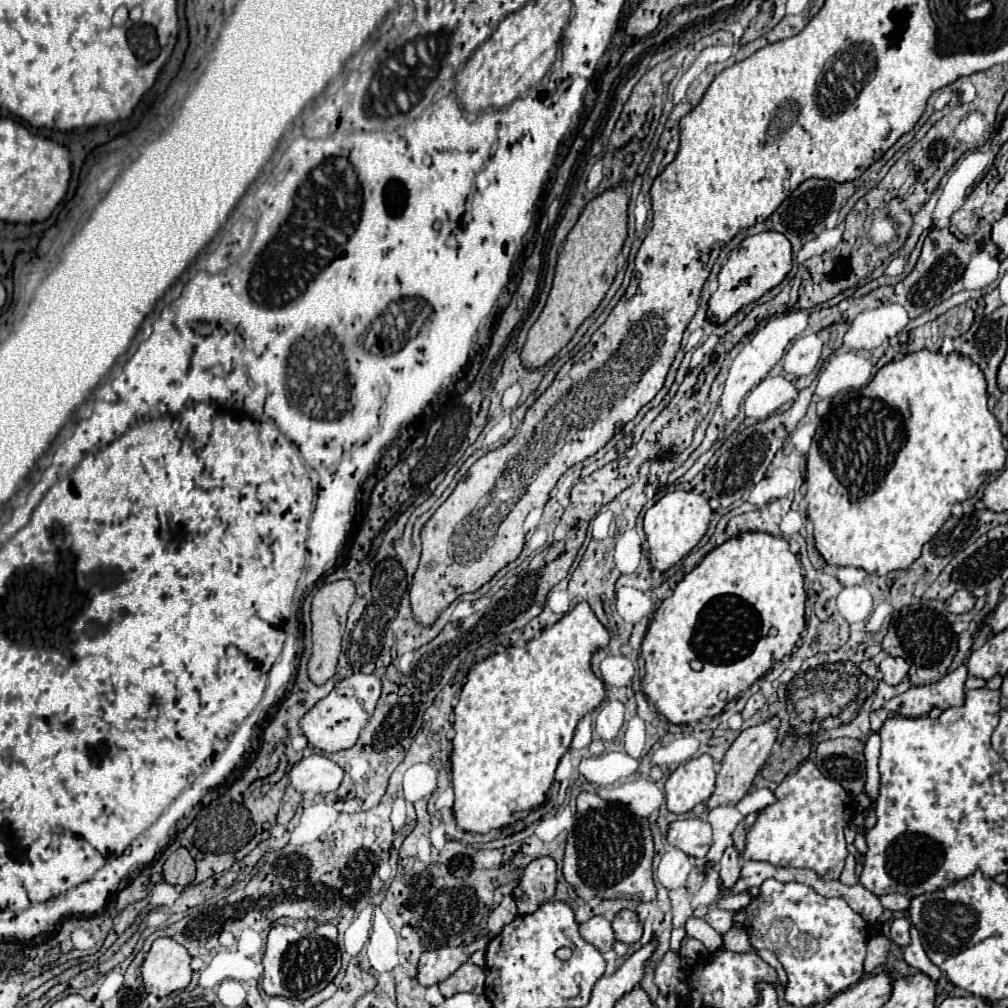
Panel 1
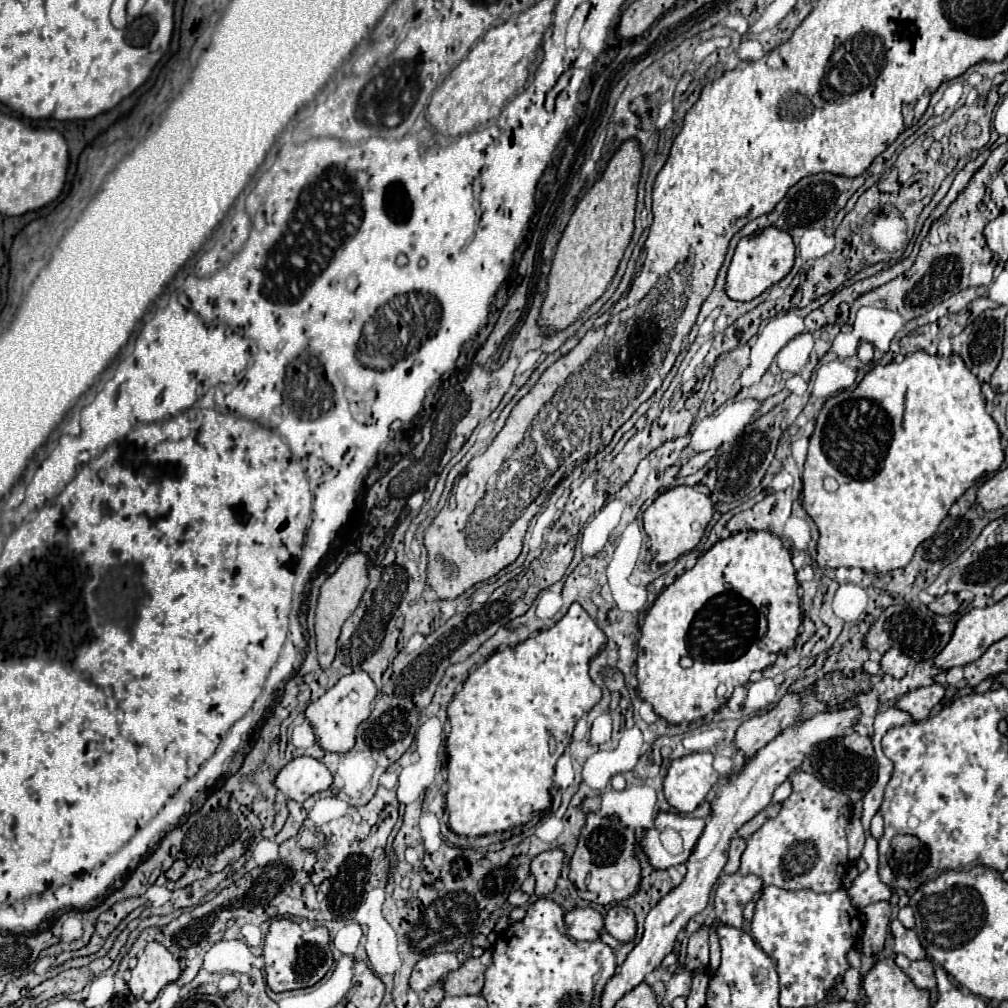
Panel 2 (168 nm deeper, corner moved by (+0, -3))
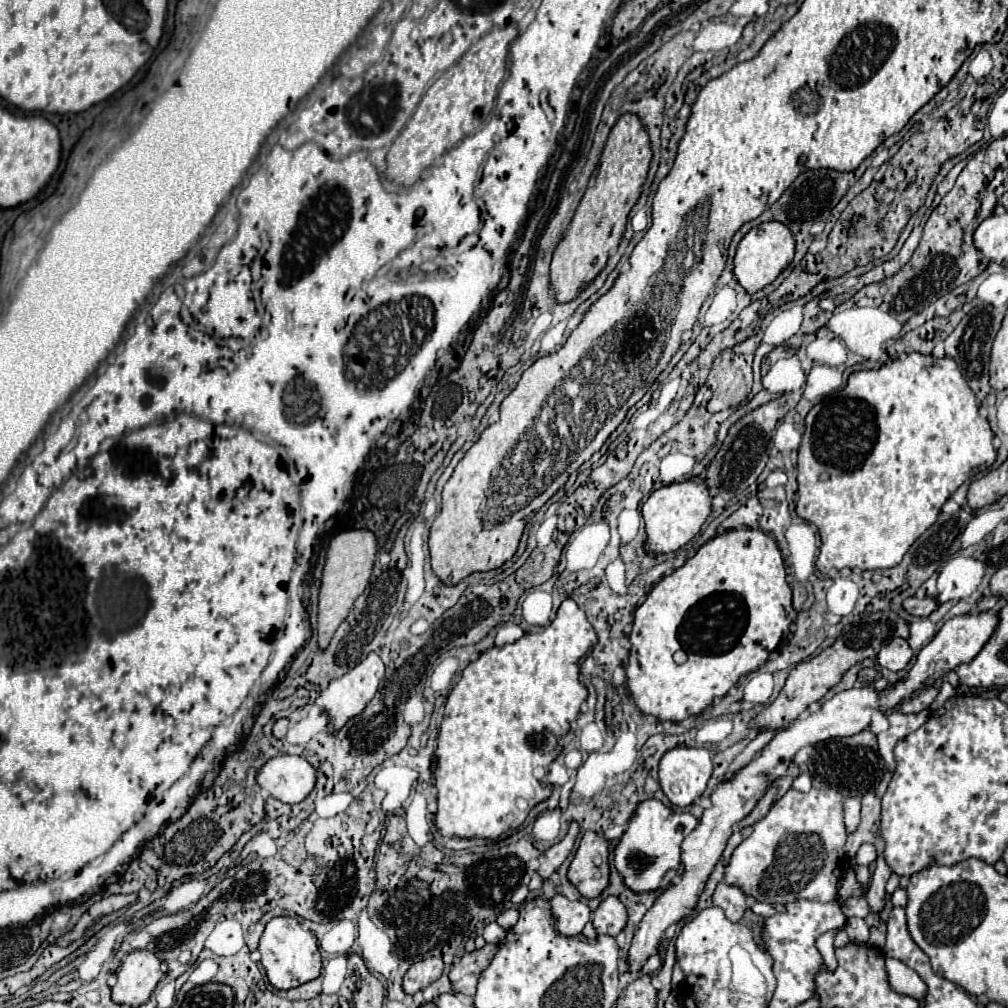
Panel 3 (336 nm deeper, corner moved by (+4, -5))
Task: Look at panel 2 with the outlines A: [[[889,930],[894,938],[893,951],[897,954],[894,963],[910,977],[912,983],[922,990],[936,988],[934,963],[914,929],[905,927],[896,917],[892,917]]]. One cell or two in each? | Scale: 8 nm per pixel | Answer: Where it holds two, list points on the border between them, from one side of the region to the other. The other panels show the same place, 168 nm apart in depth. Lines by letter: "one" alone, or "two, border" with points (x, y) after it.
A: two, border (897, 955), (902, 953), (910, 959), (928, 959)

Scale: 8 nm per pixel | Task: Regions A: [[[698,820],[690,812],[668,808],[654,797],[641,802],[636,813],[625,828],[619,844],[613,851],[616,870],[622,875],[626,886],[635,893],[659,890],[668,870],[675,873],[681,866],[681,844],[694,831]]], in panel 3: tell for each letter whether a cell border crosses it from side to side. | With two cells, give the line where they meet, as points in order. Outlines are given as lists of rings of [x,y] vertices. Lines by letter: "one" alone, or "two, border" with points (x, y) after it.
A: one

